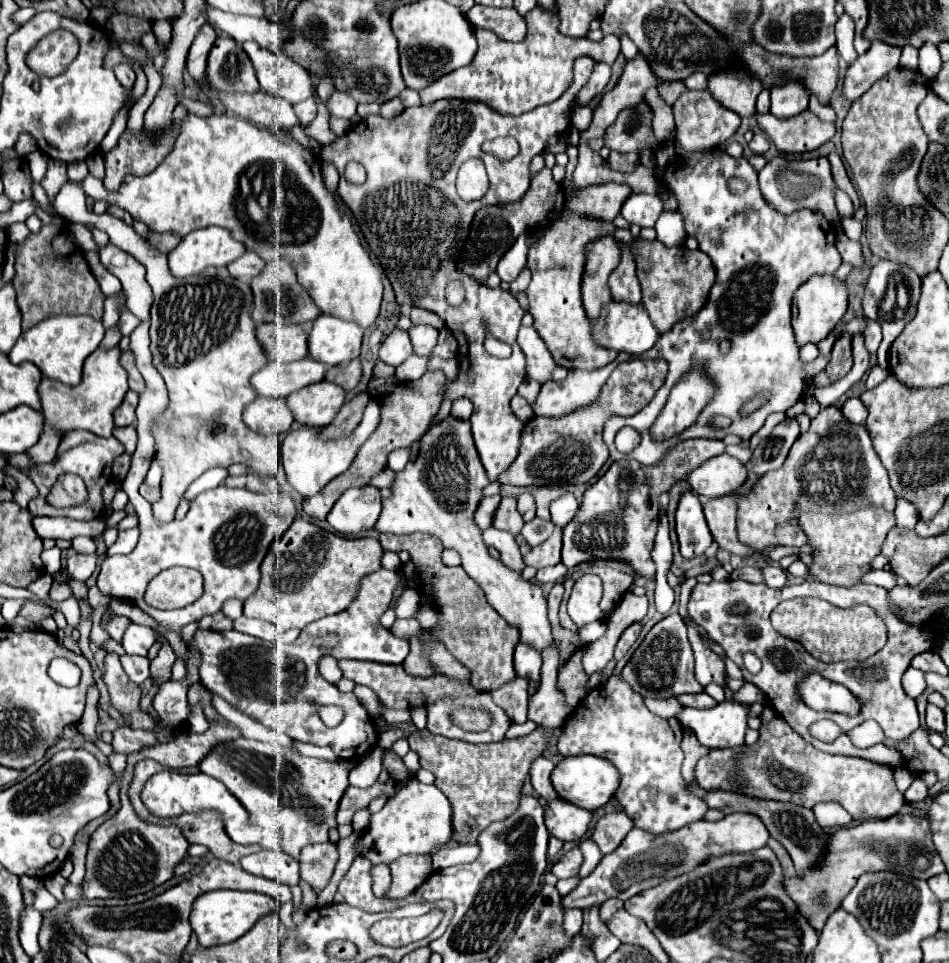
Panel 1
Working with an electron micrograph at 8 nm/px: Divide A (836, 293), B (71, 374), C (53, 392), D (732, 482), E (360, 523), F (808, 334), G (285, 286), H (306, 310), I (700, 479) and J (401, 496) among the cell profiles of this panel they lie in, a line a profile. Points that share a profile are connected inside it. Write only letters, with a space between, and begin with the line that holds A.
A F
B
C
D I
E
G H
J

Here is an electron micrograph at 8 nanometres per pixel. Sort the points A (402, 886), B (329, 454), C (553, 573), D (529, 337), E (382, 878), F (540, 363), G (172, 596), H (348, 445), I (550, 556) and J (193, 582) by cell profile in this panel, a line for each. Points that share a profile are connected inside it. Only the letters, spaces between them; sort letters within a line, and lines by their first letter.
A
B H
C
D F
E
G J
I

